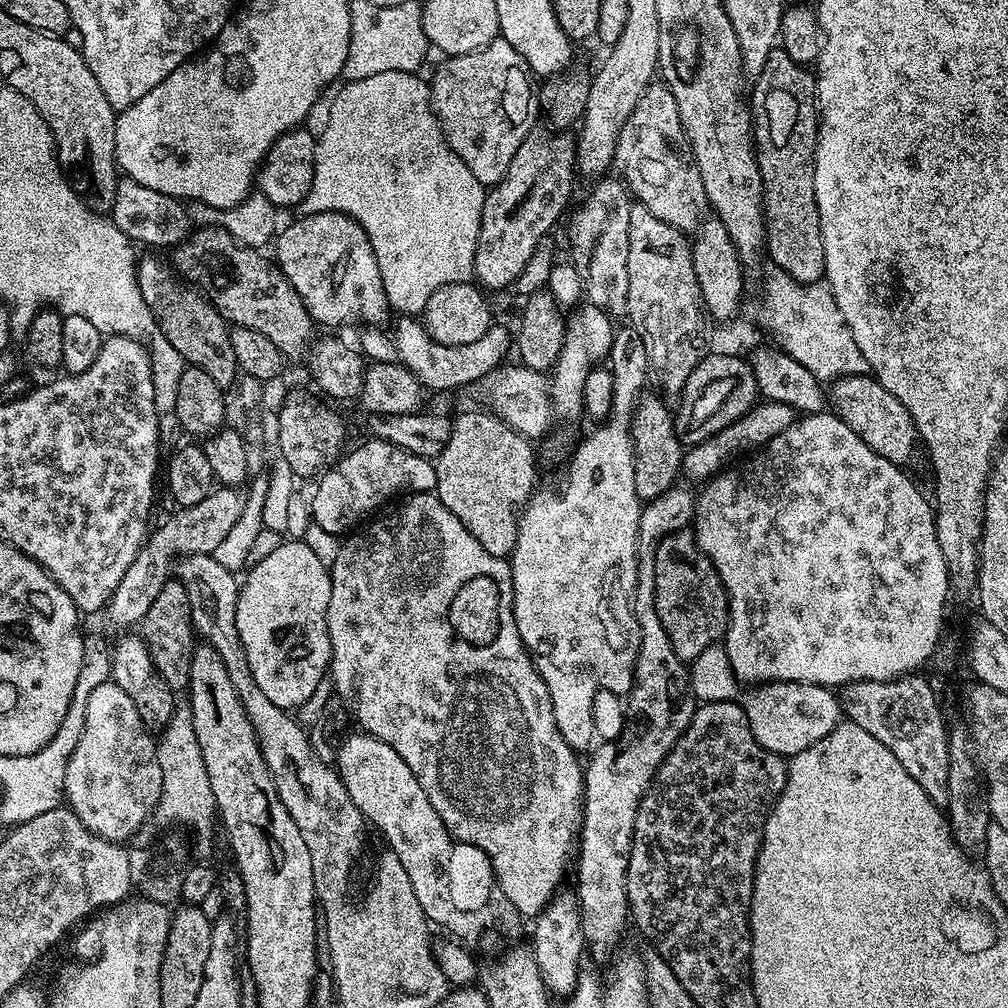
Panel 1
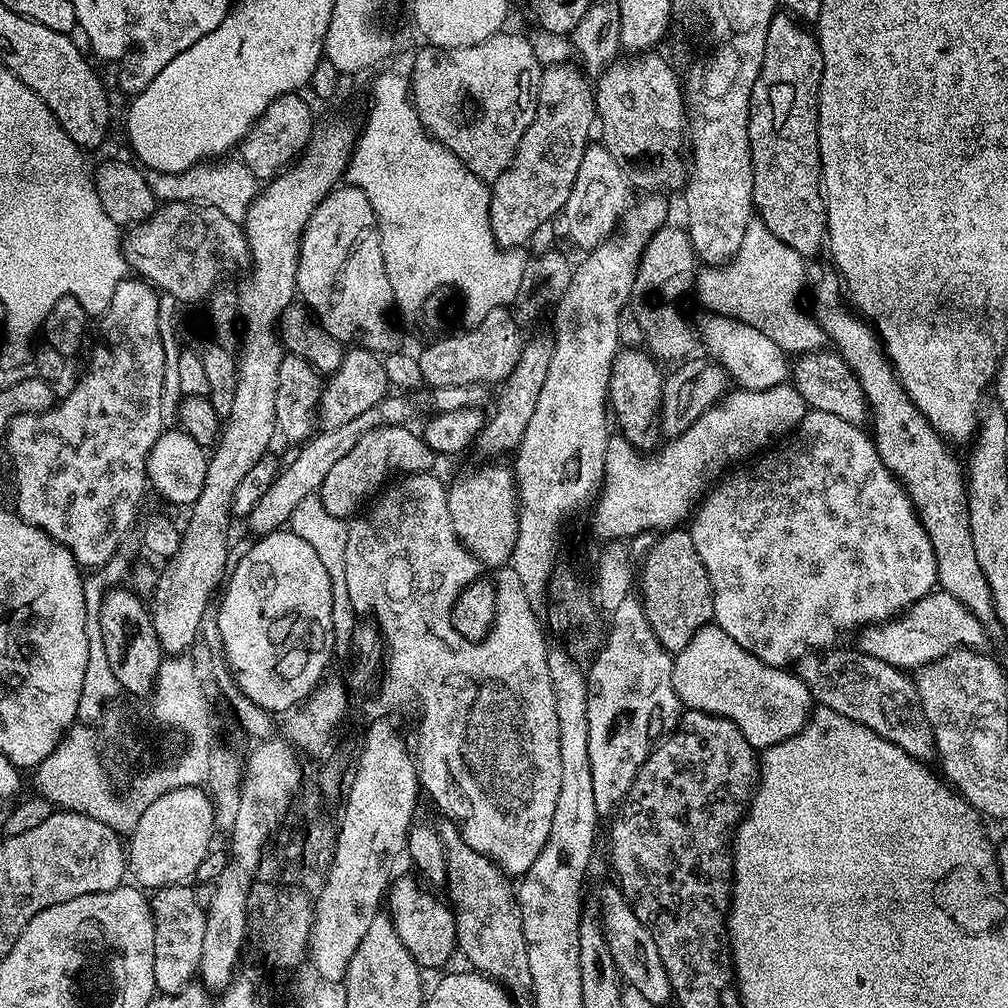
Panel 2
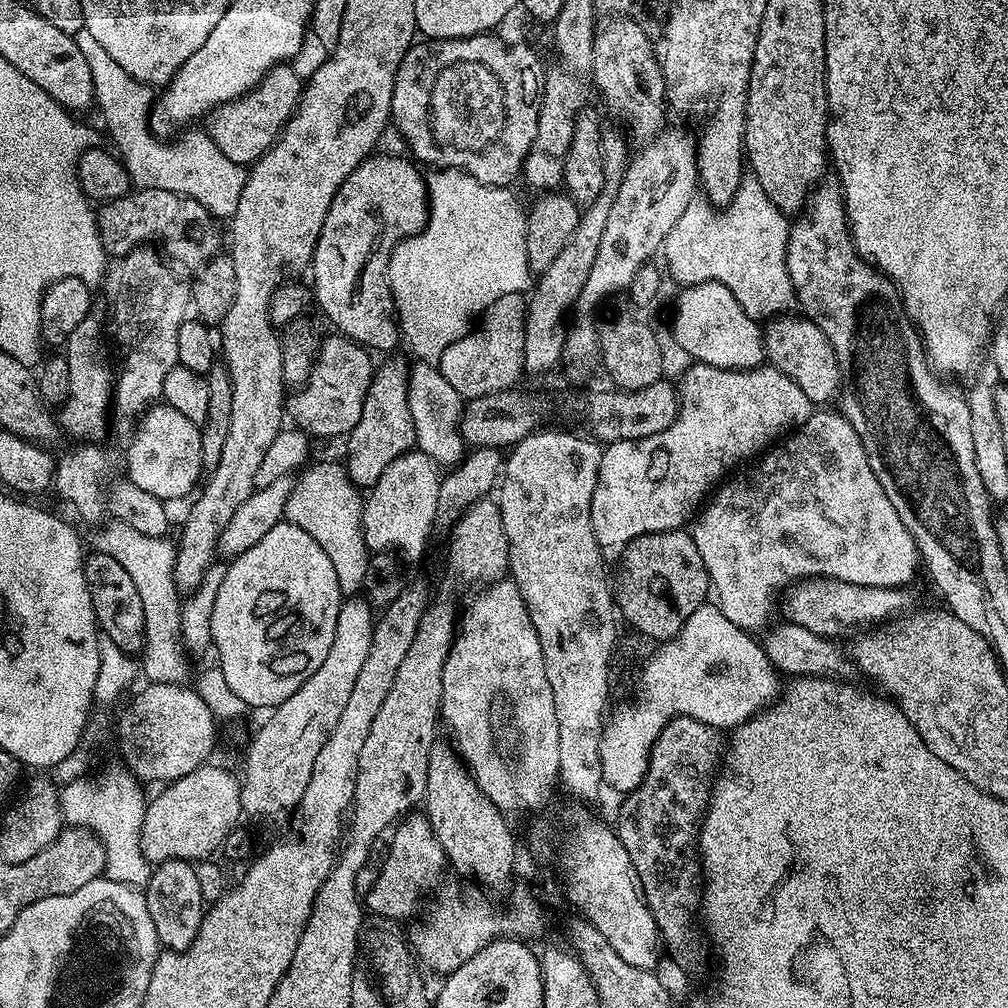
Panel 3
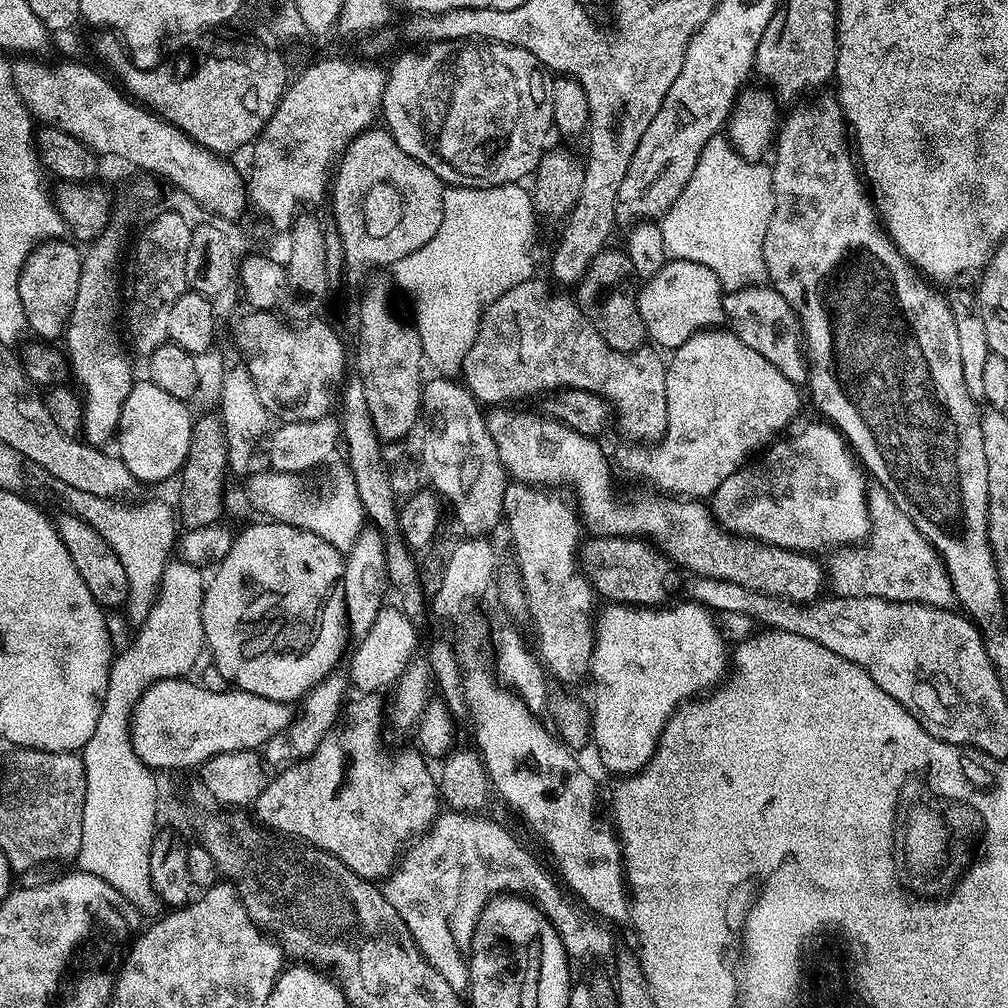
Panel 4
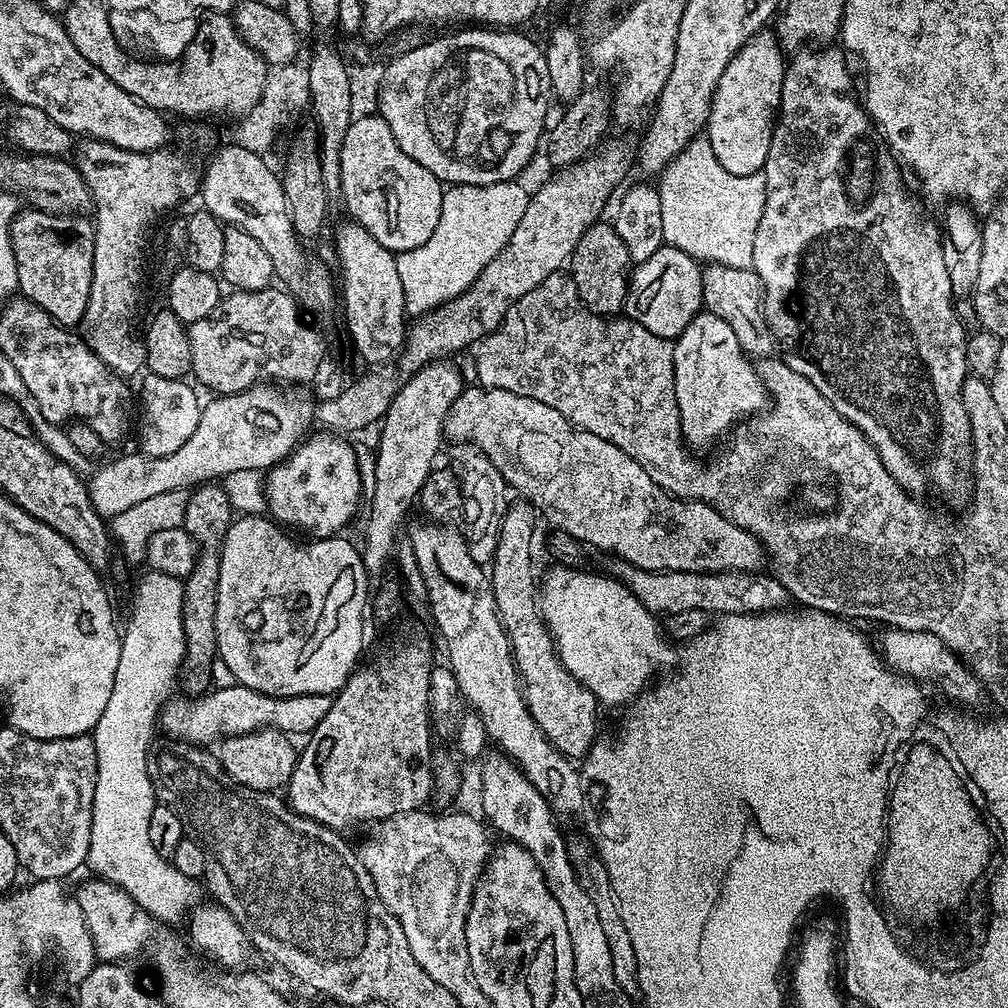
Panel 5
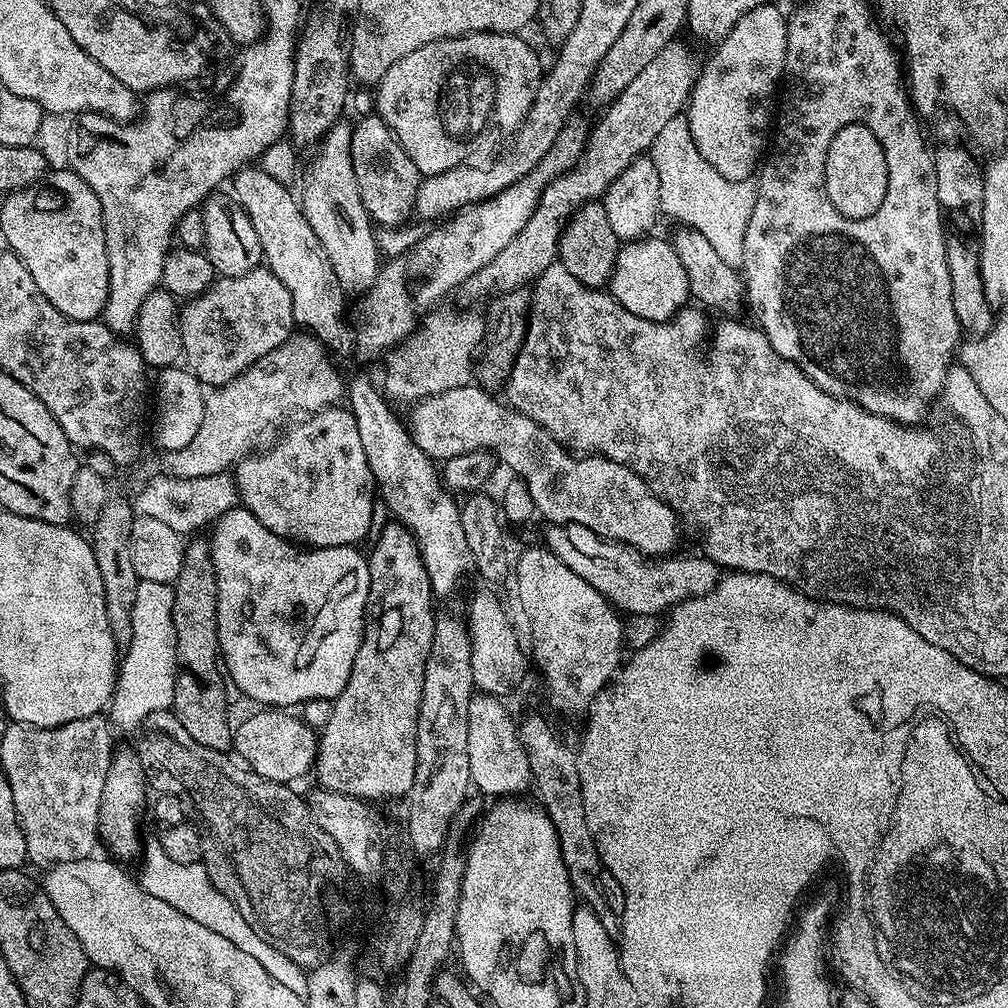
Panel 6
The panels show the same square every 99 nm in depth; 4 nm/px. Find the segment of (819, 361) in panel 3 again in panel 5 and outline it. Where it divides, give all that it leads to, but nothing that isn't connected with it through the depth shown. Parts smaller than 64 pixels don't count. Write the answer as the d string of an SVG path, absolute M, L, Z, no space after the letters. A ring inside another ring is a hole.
M708 264L702 271L702 298L704 308L718 315L734 330L742 351L749 357L768 358L773 355L774 337L764 317L764 287L756 272Z

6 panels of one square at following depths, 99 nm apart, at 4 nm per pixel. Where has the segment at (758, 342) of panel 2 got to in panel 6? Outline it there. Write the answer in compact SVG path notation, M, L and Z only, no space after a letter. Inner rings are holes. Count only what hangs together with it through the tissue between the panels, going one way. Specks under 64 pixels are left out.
M654 238L633 240L621 247L612 271L610 294L621 306L630 310L630 314L634 314L638 318L646 318L650 322L662 322L671 320L681 308L689 303L690 293L686 270L682 268L682 262L678 262L678 254L672 249L671 243L667 239L652 239Z

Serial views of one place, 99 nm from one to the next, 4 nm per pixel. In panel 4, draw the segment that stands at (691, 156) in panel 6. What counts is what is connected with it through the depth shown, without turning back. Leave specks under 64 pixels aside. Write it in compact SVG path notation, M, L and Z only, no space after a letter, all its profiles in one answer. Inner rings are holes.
M727 135L710 138L702 146L698 166L690 174L690 182L678 194L674 206L659 221L662 238L665 240L667 255L673 260L698 262L718 274L721 285L728 290L754 288L768 280L764 243L770 220L774 214L774 190L772 189L772 170L767 163L747 160L736 153Z

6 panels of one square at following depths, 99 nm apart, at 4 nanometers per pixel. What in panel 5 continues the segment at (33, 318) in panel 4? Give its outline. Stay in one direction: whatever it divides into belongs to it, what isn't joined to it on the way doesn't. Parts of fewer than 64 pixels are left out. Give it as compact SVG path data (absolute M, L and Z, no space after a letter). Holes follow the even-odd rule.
M33 207L17 211L12 219L12 249L18 270L19 295L42 306L50 318L65 326L79 325L86 314L86 302L90 302L96 230L91 219L84 219L88 218L55 216Z

